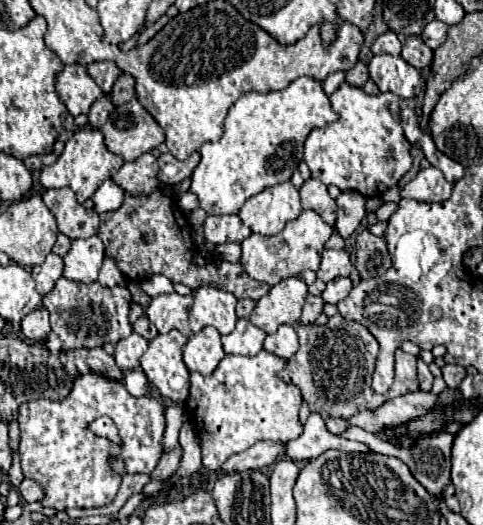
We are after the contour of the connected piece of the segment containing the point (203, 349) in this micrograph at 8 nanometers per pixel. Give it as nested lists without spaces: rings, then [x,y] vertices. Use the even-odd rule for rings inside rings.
[[[207,327],[193,335],[183,349],[183,361],[187,369],[201,375],[211,375],[223,357],[225,353],[221,347],[221,335],[215,327]]]

